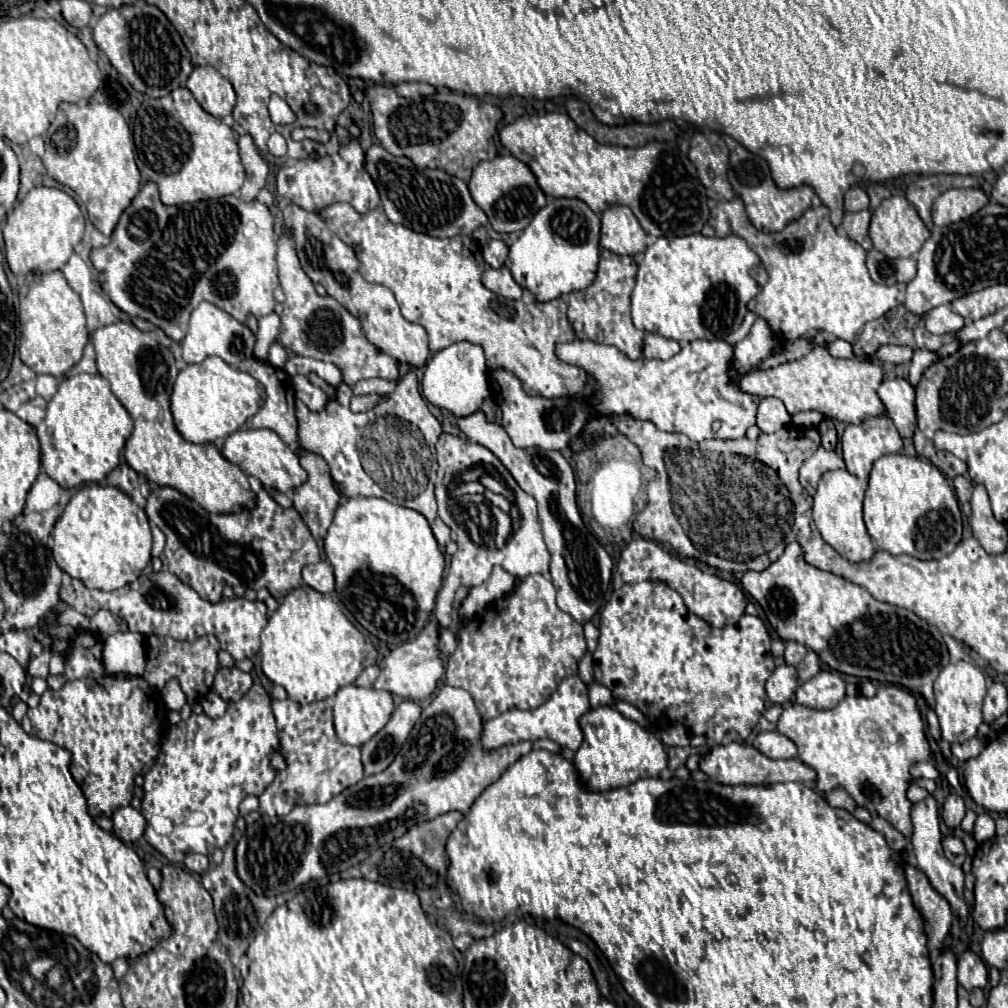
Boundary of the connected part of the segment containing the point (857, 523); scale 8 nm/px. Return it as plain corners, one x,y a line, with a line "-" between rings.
837,469
837,471
827,471
823,473
817,493
813,497
813,519
815,525
821,533
821,537
847,561
851,563
863,563
863,561
871,561
871,557
875,555
875,545
865,529
863,520
863,505
865,497
865,489
867,489
867,481
857,479
855,475
851,475
845,469

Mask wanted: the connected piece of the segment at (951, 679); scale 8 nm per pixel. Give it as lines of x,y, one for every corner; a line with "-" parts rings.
967,651
967,659
959,659
955,661
950,655
950,662
948,665
941,669
939,677
935,679
935,713
939,717
939,723
941,723
941,733
943,733
943,739
949,741
949,743
965,743
969,739
973,739
977,735
977,729
979,725
983,723
983,717
981,717
981,705
983,705
983,699
987,693
987,683
985,678
985,670
970,663
970,653

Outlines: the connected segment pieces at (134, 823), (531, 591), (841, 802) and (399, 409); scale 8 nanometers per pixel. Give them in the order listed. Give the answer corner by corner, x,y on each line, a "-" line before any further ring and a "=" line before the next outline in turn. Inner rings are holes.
131,805
119,807
111,819
113,819
113,835
123,843
137,841
143,835
143,829
147,823
145,817
137,809
133,809
=
529,575
529,577
525,577
525,579
521,579
521,581
517,583
517,587
509,593
509,597
505,597
501,603
497,603
497,605
493,605
491,609
487,609
483,615
473,617
473,619
469,619
469,621
459,621
459,625
457,625
457,649
455,649
453,655
449,655
445,681
447,681
451,687
461,687
461,689
465,689
465,691
473,697
477,709
481,711
479,715
487,721
487,719
493,719
493,717
497,717
497,715
509,711
509,709
515,709
515,707
517,707
517,709
535,709
535,707
539,707
543,701
547,701
547,697
551,697
551,693
559,687
559,683
561,683
563,679
571,677
571,675
577,675
577,665
579,665
579,661
581,661
583,655
585,655
583,625
579,625
571,615
563,613
563,611
557,607
556,589
551,580
547,579
544,575
=
833,789
829,795
827,795
827,803
831,805
831,807
837,807
837,809
845,809
845,811
849,811
849,813
853,813
855,811
855,801
843,791
843,789
=
409,371
397,387
383,395
383,401
379,401
371,411
365,413
353,413
349,409
349,401
353,397
353,391
341,383
337,387
337,395
327,403
323,411
309,411
301,401
295,409
297,421
299,421
299,443
305,451
321,455
329,469
331,477
337,485
337,489
345,497
383,497
389,499
391,503
397,503
401,507
409,507
419,511
431,525
435,539
439,541
441,547
449,541
449,527
439,519
437,515
437,505
435,505
435,495
433,495
433,483
435,483
435,471
437,471
437,455
435,455
435,443
441,435
441,423
429,413
421,393
419,393
419,383
413,371

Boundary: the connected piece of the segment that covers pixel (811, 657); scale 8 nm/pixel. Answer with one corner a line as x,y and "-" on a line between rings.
807,651
805,659
797,665
797,673
799,673
799,679
801,681
807,681
811,679
815,673
821,671
821,663
819,663
819,657
815,651

